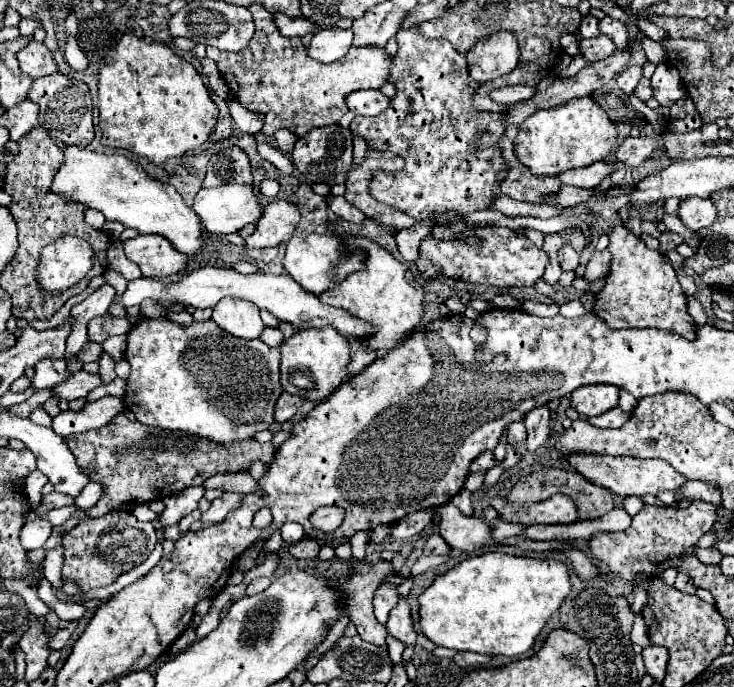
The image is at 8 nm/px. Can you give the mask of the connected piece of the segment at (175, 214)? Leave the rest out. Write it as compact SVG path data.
M66 147L64 157L66 161L50 187L52 193L98 209L106 219L120 221L124 227L132 227L138 233L162 235L176 251L190 257L202 251L204 239L200 217L182 201L172 185L150 179L138 161L126 159L124 155L100 155L80 147Z

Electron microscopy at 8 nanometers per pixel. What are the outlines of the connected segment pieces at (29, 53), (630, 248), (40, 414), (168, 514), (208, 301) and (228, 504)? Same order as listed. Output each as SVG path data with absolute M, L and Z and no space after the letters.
M30 41L22 51L18 51L18 61L22 73L30 75L32 79L46 77L58 71L56 59L52 57L50 49L40 41Z
M624 225L610 231L612 265L606 275L604 287L596 293L592 313L598 315L612 329L666 329L692 341L696 339L696 323L686 311L686 295L676 279L670 259L658 251L648 249L640 237Z
M42 406L35 408L29 417L32 422L36 424L45 427L51 427L52 425L52 417L43 409Z
M186 487L184 491L170 495L164 499L166 509L160 513L160 523L166 525L176 525L184 515L192 513L198 507L198 501L204 497L206 489L200 487Z
M208 265L198 271L188 273L186 277L182 277L176 283L162 283L162 281L148 279L148 277L134 279L128 283L128 289L120 301L124 307L140 305L144 299L154 299L154 301L168 301L168 303L180 303L180 305L188 303L196 309L204 309L204 307L214 307L224 297L240 297L240 299L252 301L260 309L266 309L274 317L278 317L298 329L320 329L320 327L332 325L336 331L340 331L342 335L354 337L356 341L364 341L364 339L368 339L368 335L372 335L372 327L368 327L368 323L348 315L348 311L344 311L340 307L324 305L316 295L304 291L290 275L266 275L266 273L242 275L234 269L222 269L222 267Z
M224 493L222 497L218 497L218 499L212 501L210 509L206 513L202 513L202 519L200 521L204 525L206 523L208 525L214 525L214 523L222 521L228 515L228 511L232 511L234 507L238 507L242 503L242 499L244 499L244 495L240 495L240 493Z

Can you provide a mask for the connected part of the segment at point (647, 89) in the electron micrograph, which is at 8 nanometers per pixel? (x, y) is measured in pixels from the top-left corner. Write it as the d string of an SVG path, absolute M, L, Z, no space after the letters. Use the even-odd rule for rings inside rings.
M642 77L640 79L640 83L636 85L636 89L634 89L634 95L640 99L640 101L648 101L650 97L652 97L652 87L650 87L650 79L646 79L646 77Z

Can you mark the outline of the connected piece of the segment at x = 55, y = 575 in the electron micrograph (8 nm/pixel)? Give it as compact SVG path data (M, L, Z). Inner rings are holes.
M56 545L54 549L50 549L42 561L42 567L44 567L44 577L50 581L52 589L62 589L64 585L64 579L60 575L62 571L62 565L64 565L64 549L62 545Z

